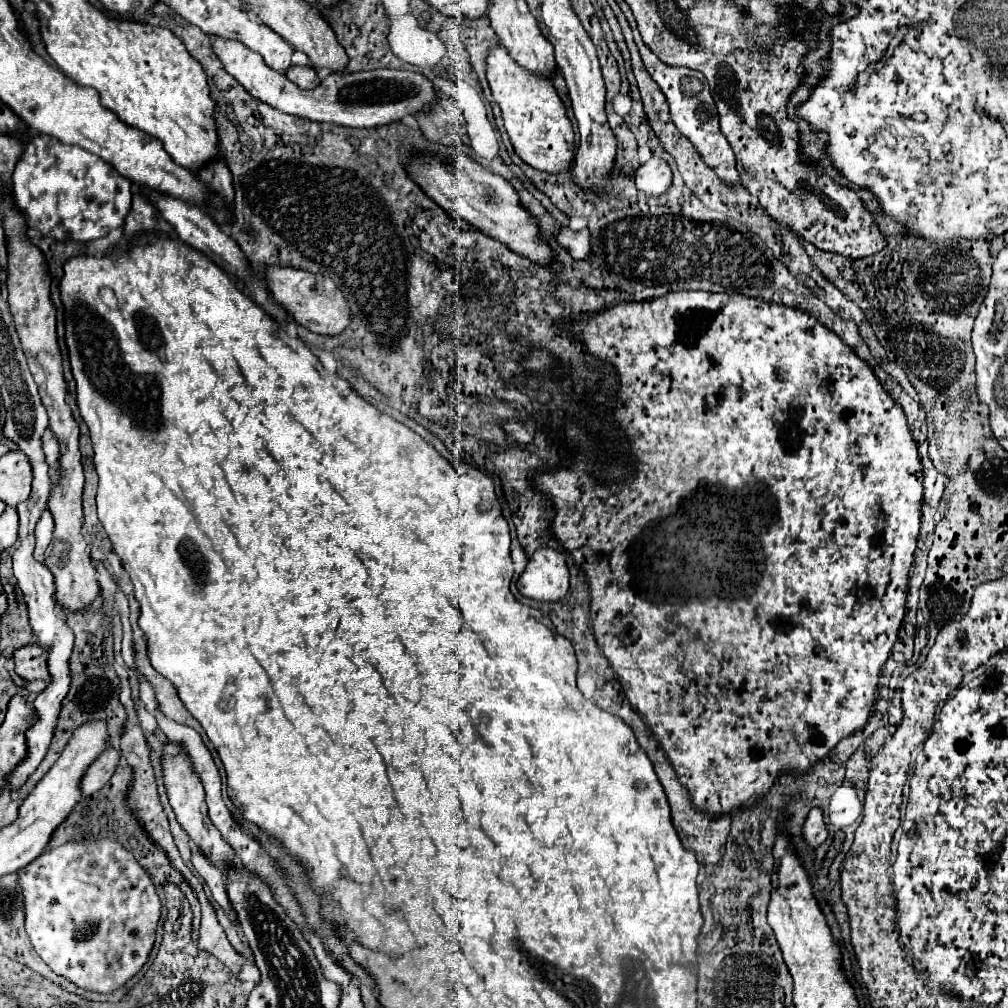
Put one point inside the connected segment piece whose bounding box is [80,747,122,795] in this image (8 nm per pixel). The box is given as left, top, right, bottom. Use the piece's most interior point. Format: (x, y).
(97, 776)

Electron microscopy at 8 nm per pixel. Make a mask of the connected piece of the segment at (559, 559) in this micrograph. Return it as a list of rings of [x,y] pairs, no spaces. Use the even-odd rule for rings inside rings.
[[[538,549],[518,579],[518,591],[536,601],[560,601],[570,587],[568,565],[562,553],[554,549]]]

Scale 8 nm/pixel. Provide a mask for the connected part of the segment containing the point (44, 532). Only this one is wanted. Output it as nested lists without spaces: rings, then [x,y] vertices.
[[[44,511],[36,525],[36,549],[34,549],[34,559],[40,563],[44,563],[44,551],[52,539],[52,531],[54,531],[52,515],[48,511]]]

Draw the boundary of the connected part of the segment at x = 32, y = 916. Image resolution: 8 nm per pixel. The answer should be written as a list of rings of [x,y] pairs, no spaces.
[[[112,839],[66,843],[20,869],[26,933],[52,971],[82,989],[110,993],[146,963],[156,939],[160,899],[130,851]]]

